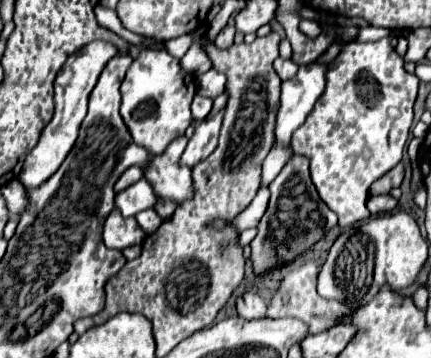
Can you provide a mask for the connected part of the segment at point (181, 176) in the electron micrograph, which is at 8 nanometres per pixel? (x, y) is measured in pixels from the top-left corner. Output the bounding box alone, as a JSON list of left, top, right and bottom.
[144,137,194,203]

